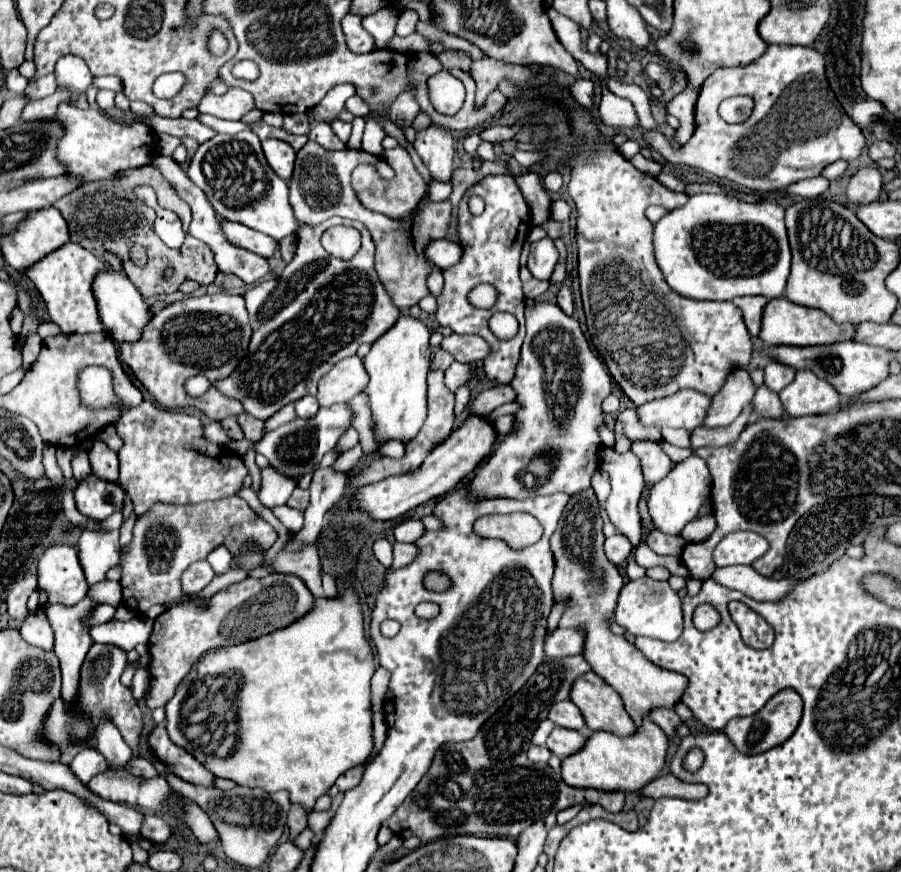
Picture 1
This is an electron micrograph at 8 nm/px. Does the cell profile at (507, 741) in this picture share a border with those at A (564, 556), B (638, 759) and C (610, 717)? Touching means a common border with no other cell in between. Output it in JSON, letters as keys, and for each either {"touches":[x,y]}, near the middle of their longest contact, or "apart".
{"A":{"touches":[587,661]},"B":{"touches":[588,788]},"C":{"touches":[575,680]}}

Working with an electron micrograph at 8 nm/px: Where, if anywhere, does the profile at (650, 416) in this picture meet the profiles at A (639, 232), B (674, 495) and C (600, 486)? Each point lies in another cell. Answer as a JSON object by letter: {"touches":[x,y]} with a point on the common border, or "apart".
{"A":{"touches":[676,393]},"B":"apart","C":"apart"}

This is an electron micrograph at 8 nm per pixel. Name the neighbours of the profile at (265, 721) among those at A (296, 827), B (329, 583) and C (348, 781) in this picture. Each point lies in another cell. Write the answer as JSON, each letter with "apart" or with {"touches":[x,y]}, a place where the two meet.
{"A":{"touches":[301,805]},"B":{"touches":[331,598]},"C":{"touches":[343,773]}}

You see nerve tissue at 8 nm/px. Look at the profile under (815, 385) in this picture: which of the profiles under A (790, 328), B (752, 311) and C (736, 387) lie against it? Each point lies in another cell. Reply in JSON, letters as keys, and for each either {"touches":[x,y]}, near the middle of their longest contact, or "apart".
{"A":"apart","B":"apart","C":"apart"}

